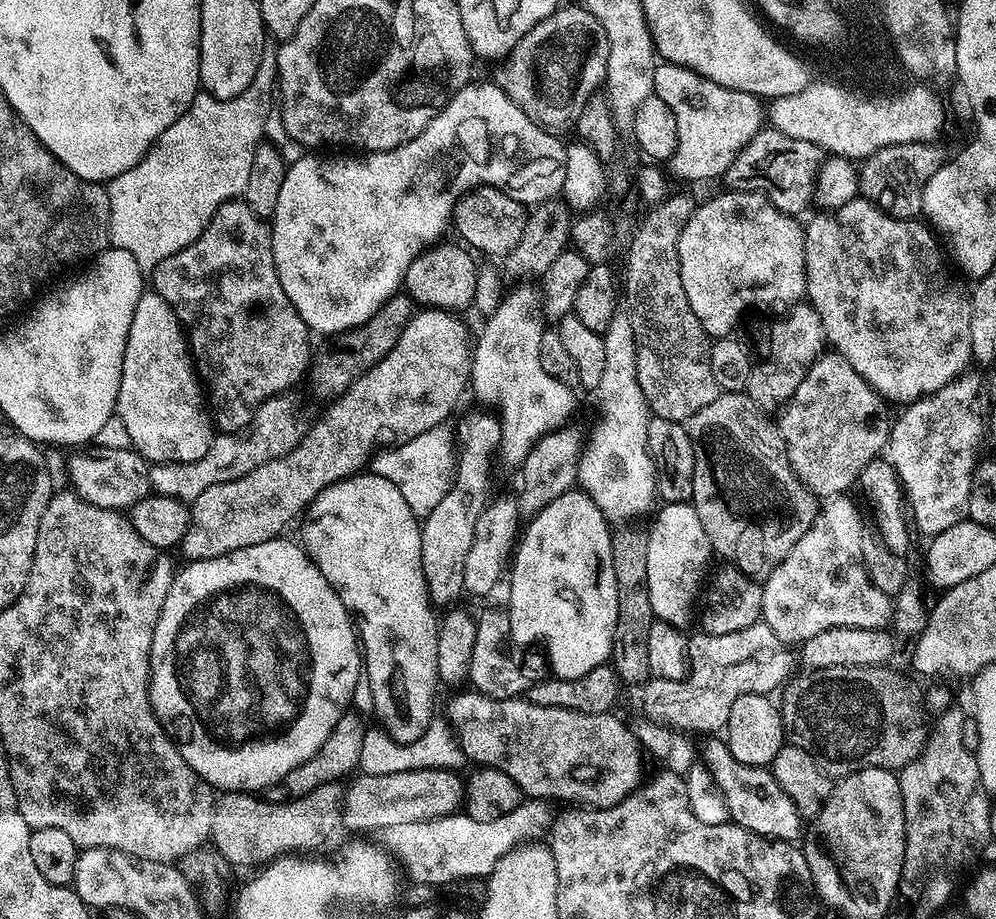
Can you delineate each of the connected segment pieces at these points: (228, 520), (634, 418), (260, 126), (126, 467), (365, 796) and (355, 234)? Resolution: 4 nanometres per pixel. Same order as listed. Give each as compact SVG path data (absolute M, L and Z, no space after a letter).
M443 308L417 311L406 330L402 330L402 338L398 338L394 350L335 397L336 404L330 405L328 413L309 432L307 429L303 433L299 446L293 452L266 462L233 482L210 486L200 494L191 503L191 525L180 543L180 550L188 556L186 558L205 560L221 557L245 546L258 546L258 542L277 539L283 533L280 531L296 515L297 519L323 488L357 475L373 459L378 446L404 444L418 438L418 434L426 434L426 430L434 430L445 423L472 379L474 340L471 335L468 337L467 326L456 316L459 315L455 311Z
M617 314L608 331L603 333L603 338L606 367L598 389L601 422L596 433L587 439L576 478L579 487L594 498L594 506L598 506L609 521L626 522L646 511L652 500L657 499L656 471L646 442L650 413L646 394L642 394L642 386L638 386L636 343L631 319Z
M268 42L264 47L268 50L268 56L262 54L264 72L260 72L260 80L254 80L241 96L229 100L220 100L203 90L197 92L186 114L182 114L182 118L178 118L170 130L155 140L137 164L107 181L110 198L108 238L111 247L134 254L134 262L138 262L141 272L150 274L161 262L170 258L170 254L178 254L178 250L190 246L190 242L201 236L212 215L226 201L243 197L256 149L265 139L269 127L268 115L274 112L274 89L278 84L278 80L272 76L272 52L277 45Z
M96 448L96 456L71 457L68 463L68 479L71 487L86 502L103 508L130 510L142 498L152 492L152 473L149 461L132 448L106 450Z
M450 768L406 770L405 773L381 776L360 775L351 781L352 785L347 785L343 822L345 829L354 828L358 834L372 834L368 832L375 828L391 830L405 822L430 822L454 816L461 811L464 802L465 781L462 776L460 780L459 771Z
M469 82L462 90L458 90L448 100L447 106L410 142L406 142L397 148L391 148L388 152L368 152L367 154L352 154L356 156L320 156L324 154L304 154L293 159L288 164L286 178L282 178L282 191L278 194L278 206L274 206L274 214L270 218L272 229L272 253L274 254L274 266L278 270L278 282L282 282L282 290L286 290L286 298L294 302L302 322L313 333L328 332L335 334L344 332L347 328L362 326L372 315L384 305L391 296L401 291L404 275L410 266L410 262L416 260L416 256L429 244L441 239L444 227L449 227L452 211L456 208L458 197L465 192L471 192L477 186L500 188L508 196L513 196L519 204L535 206L544 200L559 197L564 191L564 179L566 178L566 144L560 141L559 135L553 134L549 129L535 124L495 82L488 84L476 84Z

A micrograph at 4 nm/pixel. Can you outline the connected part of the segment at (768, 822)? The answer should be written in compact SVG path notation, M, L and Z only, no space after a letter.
M720 738L709 739L712 741L704 748L702 762L707 765L714 782L718 782L718 790L722 790L731 823L770 840L799 841L802 817L794 802L790 802L786 790L778 786L771 771L767 767L746 766L746 762L738 762L738 758L730 754L727 743L723 739L716 739Z

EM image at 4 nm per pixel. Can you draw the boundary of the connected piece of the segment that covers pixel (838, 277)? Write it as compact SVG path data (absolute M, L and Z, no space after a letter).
M855 198L838 209L820 210L820 213L812 221L807 221L804 230L806 300L814 310L818 310L818 318L822 318L825 341L839 356L846 358L846 362L850 362L850 366L854 366L854 370L858 370L858 374L862 374L862 378L866 378L868 385L878 395L883 396L885 401L891 402L893 405L895 405L894 403L900 404L899 406L907 406L912 401L933 395L935 391L942 389L963 373L969 367L967 366L968 360L973 359L972 347L970 346L970 302L972 297L969 289L967 287L964 289L960 285L961 277L950 267L946 256L946 261L944 261L944 256L940 253L939 246L936 245L937 237L934 235L933 229L927 223L921 222L919 224L920 222L916 218L899 220L888 212L883 212L881 208L871 204L869 200Z

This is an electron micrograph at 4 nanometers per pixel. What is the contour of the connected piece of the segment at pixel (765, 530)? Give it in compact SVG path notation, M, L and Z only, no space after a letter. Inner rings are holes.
M721 392L710 406L698 410L686 421L696 463L690 503L696 508L713 553L757 582L765 581L794 550L794 542L810 530L818 513L818 497L794 474L780 429L768 421L768 416L744 392Z

